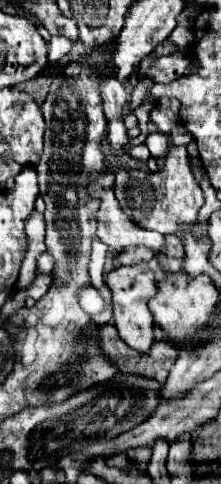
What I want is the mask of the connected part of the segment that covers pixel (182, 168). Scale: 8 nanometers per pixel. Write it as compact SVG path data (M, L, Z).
M171 146L165 164L157 174L133 174L117 172L115 174L115 194L125 210L133 210L131 216L141 228L157 230L161 234L179 234L189 228L191 222L197 222L197 212L205 204L205 196L195 180L195 174L189 166L189 154L185 146Z

